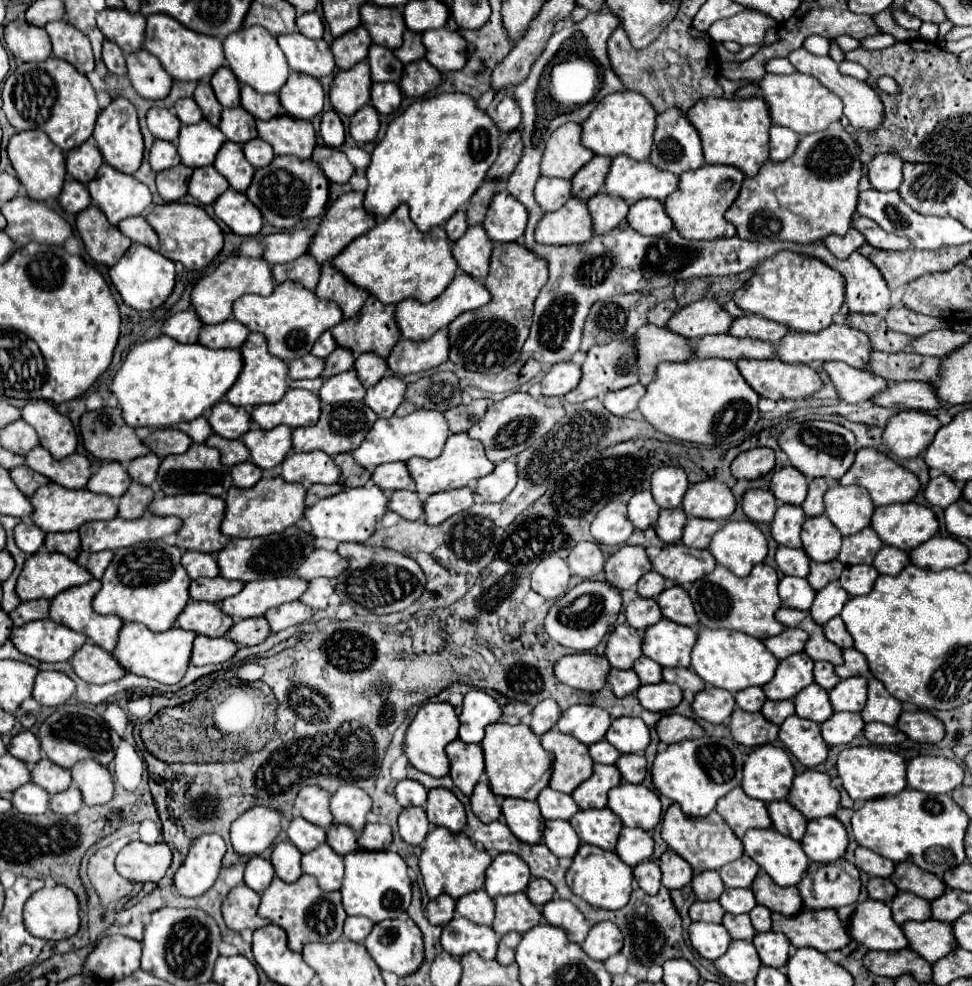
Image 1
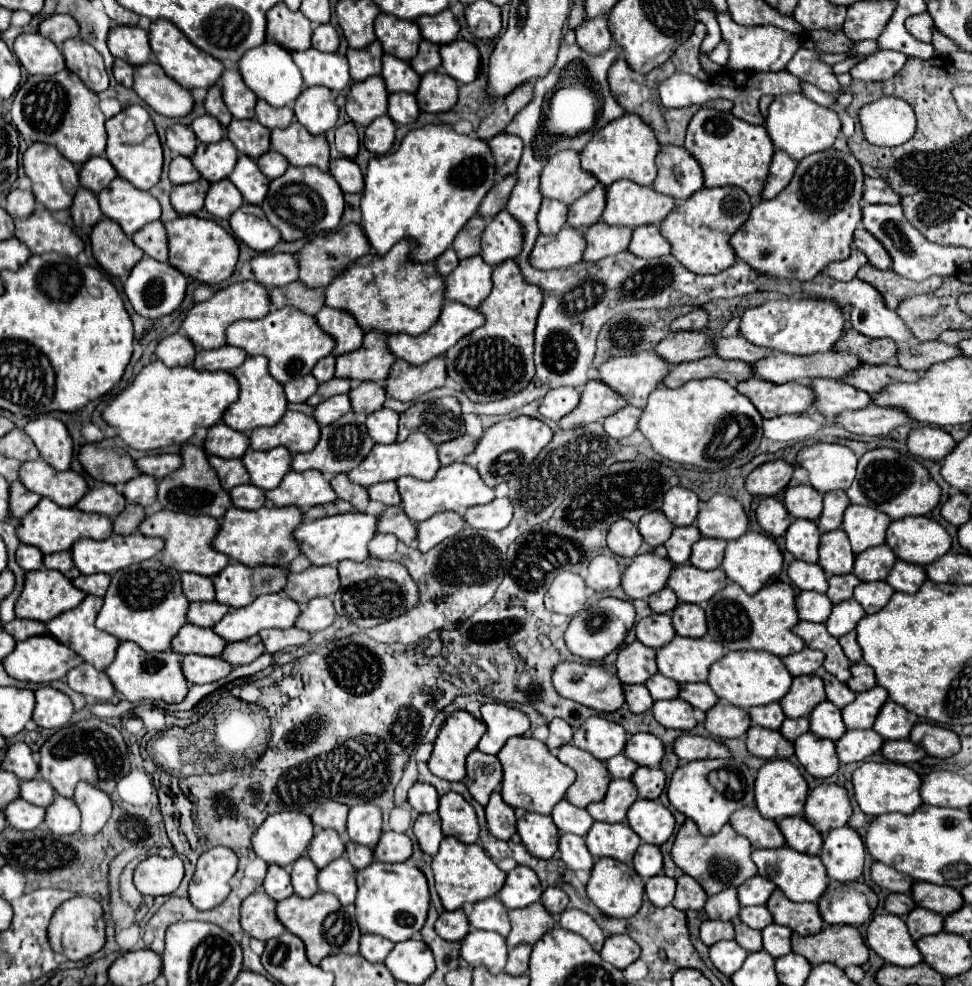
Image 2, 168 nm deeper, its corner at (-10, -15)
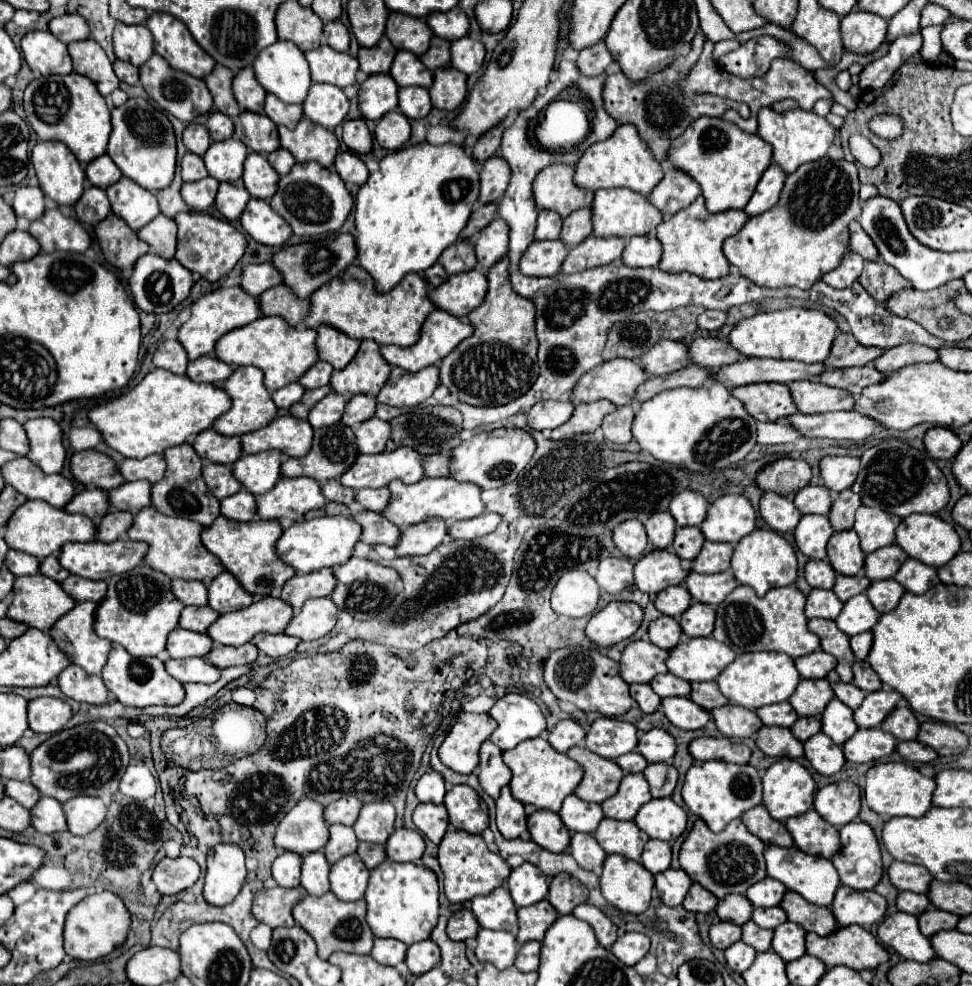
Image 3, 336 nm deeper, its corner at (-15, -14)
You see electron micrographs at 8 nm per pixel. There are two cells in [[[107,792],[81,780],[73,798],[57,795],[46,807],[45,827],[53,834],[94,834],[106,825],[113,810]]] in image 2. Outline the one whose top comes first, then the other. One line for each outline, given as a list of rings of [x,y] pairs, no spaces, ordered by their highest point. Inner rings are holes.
[[[81,780],[75,789],[73,800],[82,816],[79,832],[82,834],[100,832],[113,810],[113,801],[110,800],[108,793]]]
[[[57,795],[46,807],[45,827],[53,834],[70,835],[79,833],[81,812],[73,798]]]

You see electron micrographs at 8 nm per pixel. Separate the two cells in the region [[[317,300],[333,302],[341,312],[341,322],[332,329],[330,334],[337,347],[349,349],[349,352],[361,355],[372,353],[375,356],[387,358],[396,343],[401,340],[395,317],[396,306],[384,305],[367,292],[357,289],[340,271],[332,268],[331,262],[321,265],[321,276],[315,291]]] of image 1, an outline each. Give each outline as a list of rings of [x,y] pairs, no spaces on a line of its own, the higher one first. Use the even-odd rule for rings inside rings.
[[[331,262],[321,265],[320,280],[318,280],[316,289],[313,293],[315,293],[317,300],[330,301],[337,305],[337,308],[339,308],[341,312],[341,320],[343,321],[351,320],[353,317],[356,317],[364,306],[364,302],[367,301],[369,297],[367,292],[357,289],[355,285],[352,285],[352,283],[340,273],[340,271],[332,268]]]
[[[369,296],[356,317],[347,321],[341,320],[338,325],[329,329],[329,332],[333,340],[336,341],[337,347],[349,349],[352,354],[372,353],[375,356],[387,358],[396,343],[401,340],[401,335],[393,316],[395,310],[395,305],[384,305],[374,297]]]

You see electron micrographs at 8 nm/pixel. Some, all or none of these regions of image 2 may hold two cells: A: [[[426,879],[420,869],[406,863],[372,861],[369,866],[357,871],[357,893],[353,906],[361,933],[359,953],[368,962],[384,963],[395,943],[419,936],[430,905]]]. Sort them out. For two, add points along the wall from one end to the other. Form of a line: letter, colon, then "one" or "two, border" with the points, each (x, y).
A: two, border (361, 934), (374, 933), (395, 942)

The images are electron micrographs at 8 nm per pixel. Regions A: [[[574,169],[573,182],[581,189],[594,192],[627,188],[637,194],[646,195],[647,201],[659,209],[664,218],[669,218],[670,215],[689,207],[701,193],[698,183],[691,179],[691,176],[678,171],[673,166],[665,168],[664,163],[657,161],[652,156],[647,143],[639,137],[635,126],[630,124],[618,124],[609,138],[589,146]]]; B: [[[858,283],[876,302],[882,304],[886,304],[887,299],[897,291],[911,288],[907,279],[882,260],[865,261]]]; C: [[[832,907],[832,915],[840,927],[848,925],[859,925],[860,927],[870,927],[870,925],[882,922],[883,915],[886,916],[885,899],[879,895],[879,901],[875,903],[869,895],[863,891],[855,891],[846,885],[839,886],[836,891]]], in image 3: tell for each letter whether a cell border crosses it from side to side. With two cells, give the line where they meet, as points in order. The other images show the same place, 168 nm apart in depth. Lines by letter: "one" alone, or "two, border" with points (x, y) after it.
A: two, border (665, 168), (662, 177), (648, 195)
B: one
C: one

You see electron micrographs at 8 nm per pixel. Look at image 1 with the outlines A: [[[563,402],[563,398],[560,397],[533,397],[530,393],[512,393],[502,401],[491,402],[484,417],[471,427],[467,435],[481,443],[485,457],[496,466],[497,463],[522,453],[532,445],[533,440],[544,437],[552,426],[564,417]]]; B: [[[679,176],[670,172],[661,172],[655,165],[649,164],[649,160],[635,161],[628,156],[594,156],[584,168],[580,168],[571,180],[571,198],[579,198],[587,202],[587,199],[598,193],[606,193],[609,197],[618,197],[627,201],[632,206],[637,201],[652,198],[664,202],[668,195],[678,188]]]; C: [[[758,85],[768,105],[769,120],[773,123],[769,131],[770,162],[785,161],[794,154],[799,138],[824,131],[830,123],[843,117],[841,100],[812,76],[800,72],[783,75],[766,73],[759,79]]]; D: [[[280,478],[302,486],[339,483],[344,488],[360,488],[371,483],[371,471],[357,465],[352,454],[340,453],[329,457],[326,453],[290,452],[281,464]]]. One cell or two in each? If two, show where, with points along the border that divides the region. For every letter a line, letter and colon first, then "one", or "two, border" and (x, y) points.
A: one
B: two, border (612, 158), (604, 177), (602, 191)
C: two, border (773, 124), (779, 127), (786, 127), (799, 137)
D: two, border (333, 457), (332, 462), (340, 472), (338, 482)

